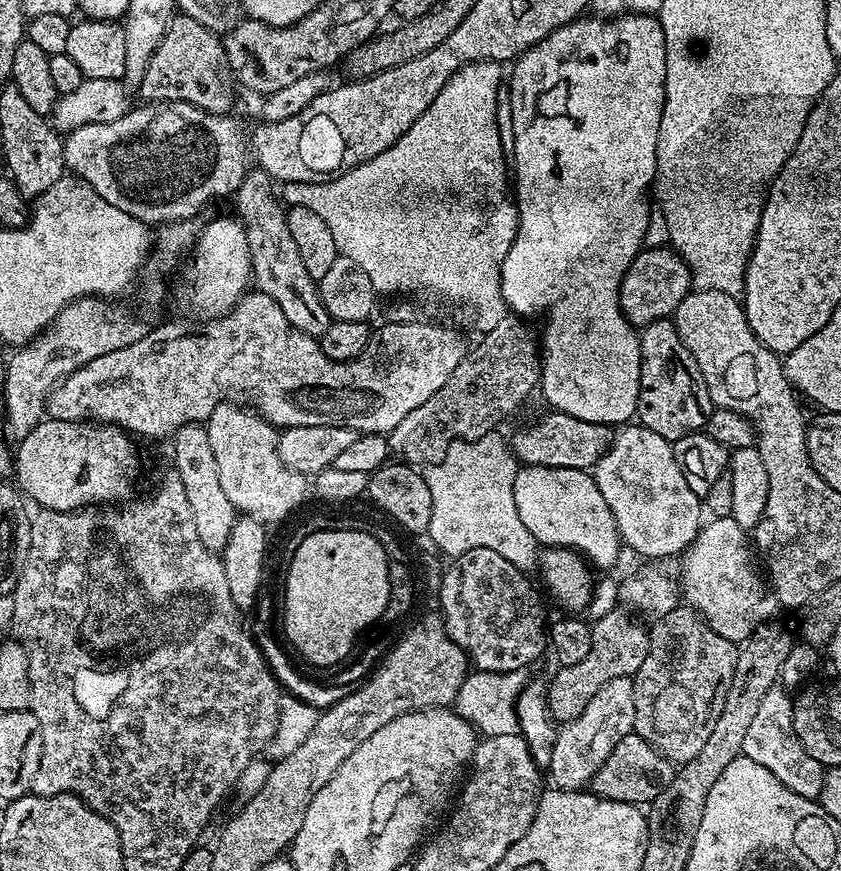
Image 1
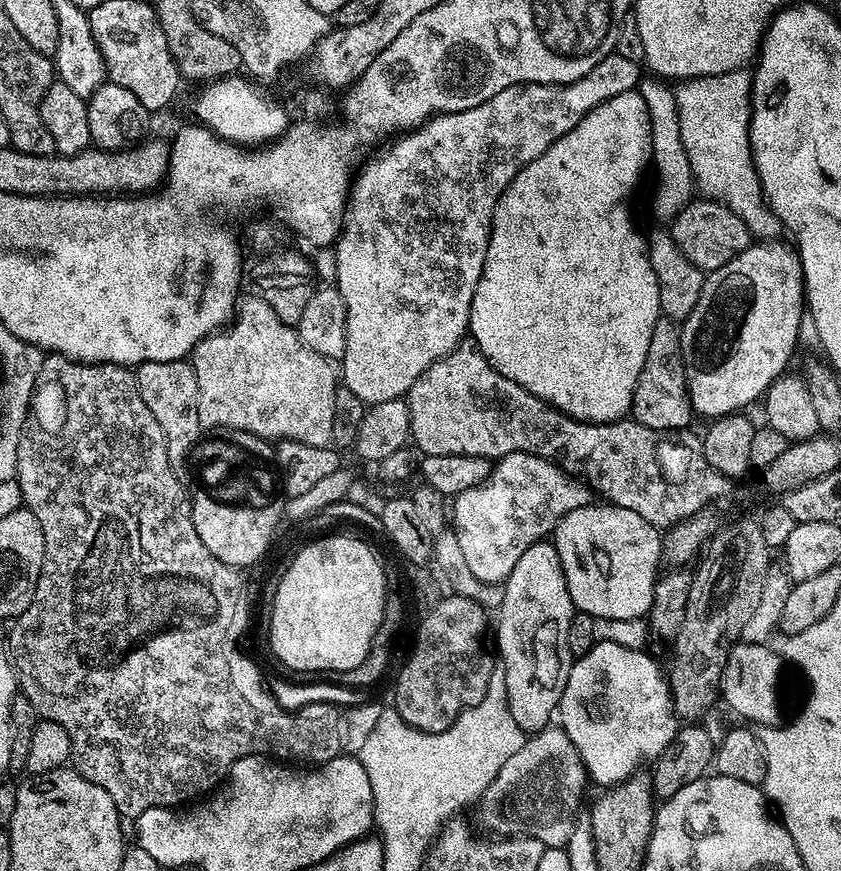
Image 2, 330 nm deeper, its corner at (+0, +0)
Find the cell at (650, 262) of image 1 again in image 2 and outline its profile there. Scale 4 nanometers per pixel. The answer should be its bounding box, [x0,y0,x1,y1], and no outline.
[670,198,754,274]

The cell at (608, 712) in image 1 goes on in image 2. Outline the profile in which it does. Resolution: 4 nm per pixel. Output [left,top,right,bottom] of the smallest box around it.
[478,726,586,848]

